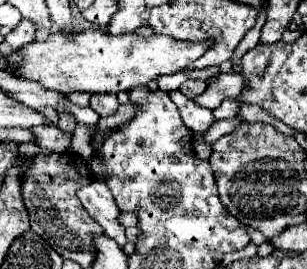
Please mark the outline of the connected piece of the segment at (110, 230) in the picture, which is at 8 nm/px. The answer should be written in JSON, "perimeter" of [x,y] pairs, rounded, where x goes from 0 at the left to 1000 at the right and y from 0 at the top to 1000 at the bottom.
{"perimeter":[[[332,673],[293,680],[267,710],[254,710],[254,725],[261,725],[261,747],[267,747],[274,777],[287,784],[287,799],[332,836],[339,874],[371,888],[397,918],[417,888],[404,874],[404,844],[384,829],[391,777],[378,770],[345,680],[332,680]]]}

